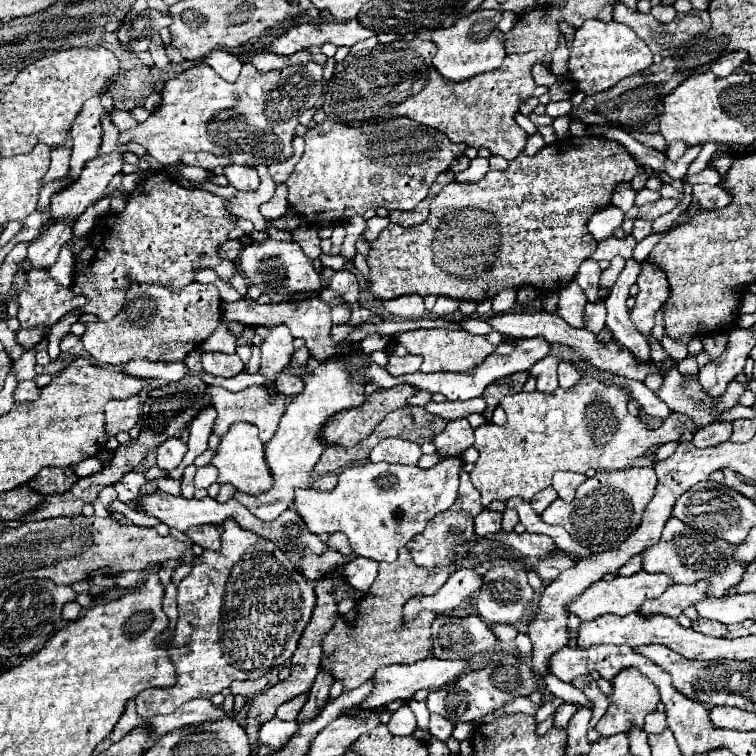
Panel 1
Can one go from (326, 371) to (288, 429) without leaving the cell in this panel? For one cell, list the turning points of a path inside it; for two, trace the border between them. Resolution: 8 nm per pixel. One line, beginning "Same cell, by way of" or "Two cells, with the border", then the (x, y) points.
Same cell, by way of (313, 404)

